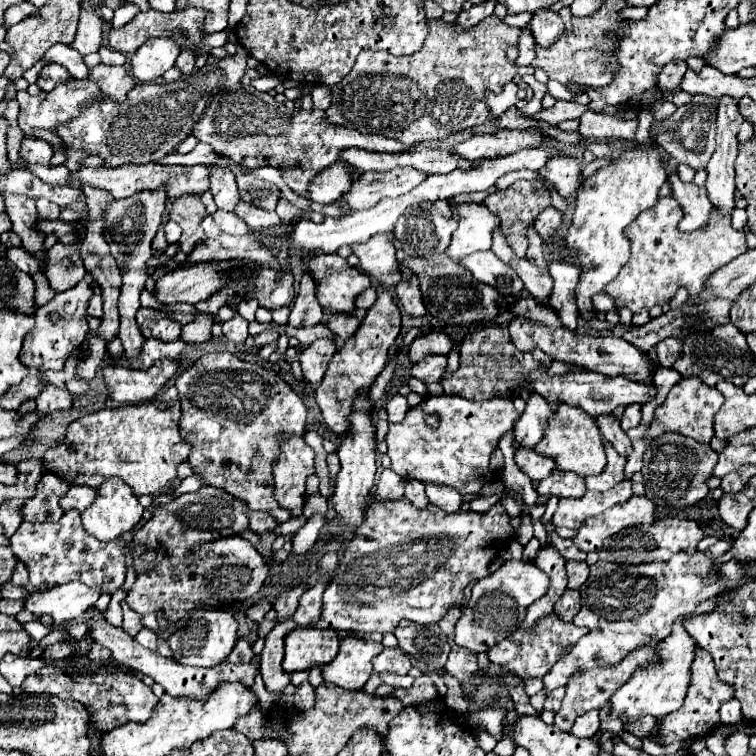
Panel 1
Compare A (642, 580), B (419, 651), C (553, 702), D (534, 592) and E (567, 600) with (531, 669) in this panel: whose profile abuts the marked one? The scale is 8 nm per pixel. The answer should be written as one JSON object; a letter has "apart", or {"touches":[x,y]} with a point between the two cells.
{"A":{"touches":[571,647]},"B":"apart","C":"apart","D":{"touches":[503,639]},"E":{"touches":[561,618]}}

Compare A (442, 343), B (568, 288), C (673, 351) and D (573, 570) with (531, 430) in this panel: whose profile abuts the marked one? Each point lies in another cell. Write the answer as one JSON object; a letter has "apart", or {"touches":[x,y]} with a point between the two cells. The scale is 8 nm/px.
{"A":"apart","B":"apart","C":"apart","D":"apart"}

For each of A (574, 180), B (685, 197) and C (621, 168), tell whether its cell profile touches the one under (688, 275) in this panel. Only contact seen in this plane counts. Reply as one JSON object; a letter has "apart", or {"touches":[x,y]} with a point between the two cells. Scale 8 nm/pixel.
{"A":"apart","B":{"touches":[682,217]},"C":{"touches":[629,241]}}

